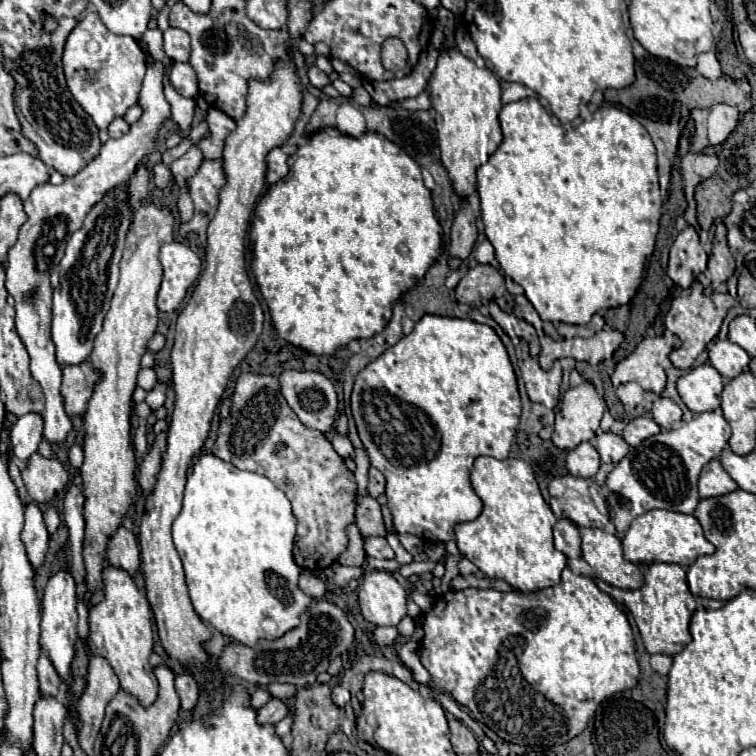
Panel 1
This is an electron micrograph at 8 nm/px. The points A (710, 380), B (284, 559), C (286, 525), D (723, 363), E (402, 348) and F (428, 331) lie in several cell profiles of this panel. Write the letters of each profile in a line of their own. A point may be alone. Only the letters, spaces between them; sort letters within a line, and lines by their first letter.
A
B C
D
E F

